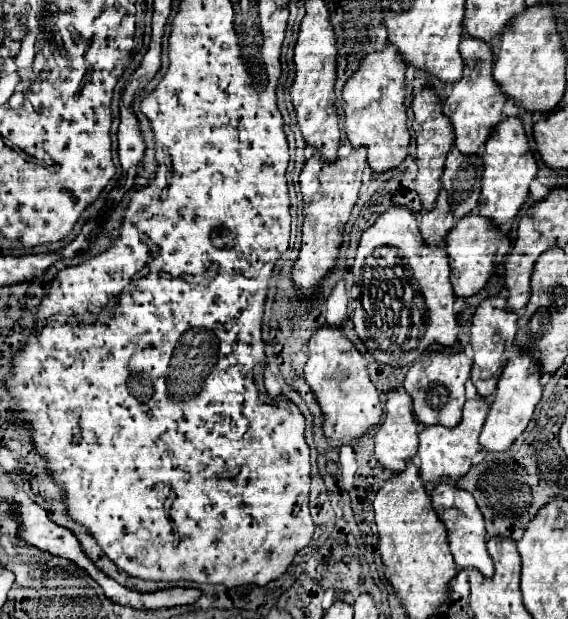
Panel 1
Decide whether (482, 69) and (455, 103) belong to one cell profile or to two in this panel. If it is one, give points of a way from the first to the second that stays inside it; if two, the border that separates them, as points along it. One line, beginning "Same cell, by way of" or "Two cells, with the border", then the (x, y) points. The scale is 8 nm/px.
Same cell, by way of (473, 92)

